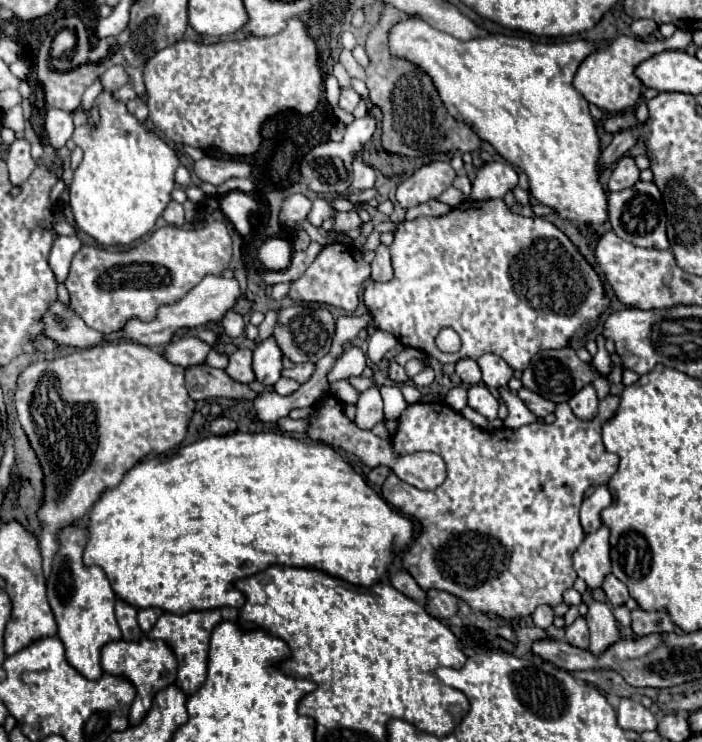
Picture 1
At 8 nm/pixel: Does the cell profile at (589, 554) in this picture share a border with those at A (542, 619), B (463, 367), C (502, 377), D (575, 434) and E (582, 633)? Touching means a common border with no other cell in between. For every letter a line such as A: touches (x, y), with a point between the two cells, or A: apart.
A: apart
B: apart
C: apart
D: touches (572, 556)
E: apart

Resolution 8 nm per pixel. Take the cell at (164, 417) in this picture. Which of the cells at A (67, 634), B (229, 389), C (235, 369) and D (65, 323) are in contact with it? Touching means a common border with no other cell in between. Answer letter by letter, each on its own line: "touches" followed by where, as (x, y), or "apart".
A: touches (58, 548)
B: touches (187, 389)
C: apart
D: touches (88, 347)

